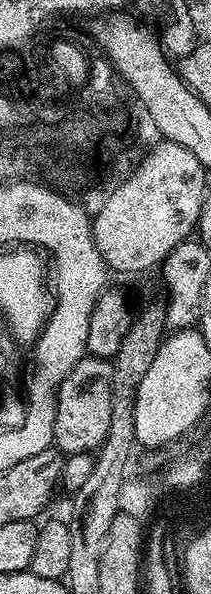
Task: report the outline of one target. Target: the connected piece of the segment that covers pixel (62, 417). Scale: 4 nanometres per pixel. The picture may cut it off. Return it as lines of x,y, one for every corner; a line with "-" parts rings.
85,355
62,379
56,393
52,439
61,454
92,453
100,448
110,428
113,362

